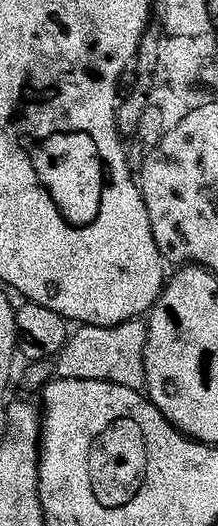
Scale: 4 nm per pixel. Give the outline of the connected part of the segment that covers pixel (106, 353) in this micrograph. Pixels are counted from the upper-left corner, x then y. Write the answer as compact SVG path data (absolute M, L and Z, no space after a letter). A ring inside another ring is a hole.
M141 318L116 324L114 328L78 327L56 357L56 375L62 380L110 380L125 388L144 389L148 337L149 329Z

